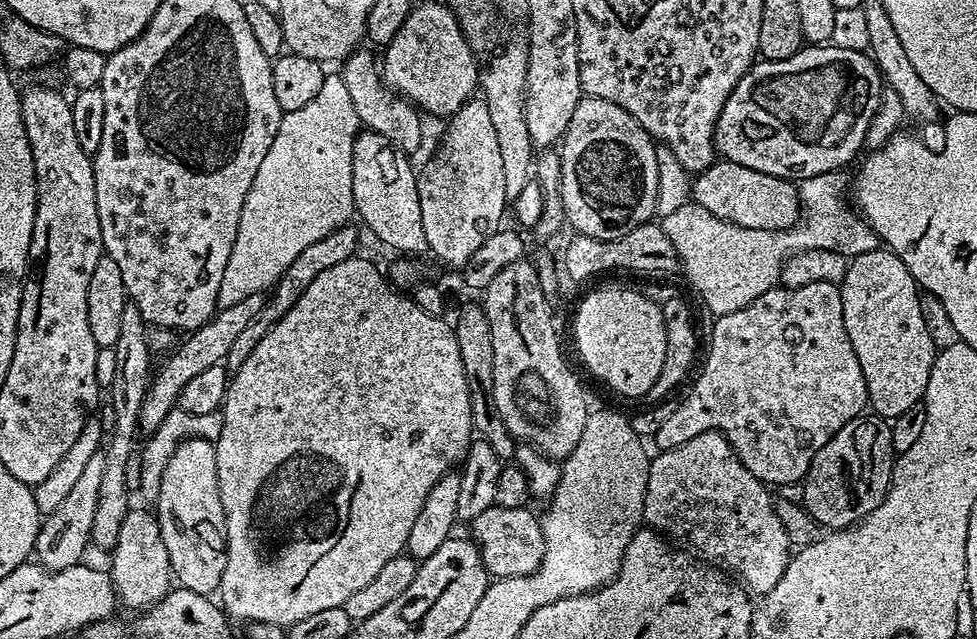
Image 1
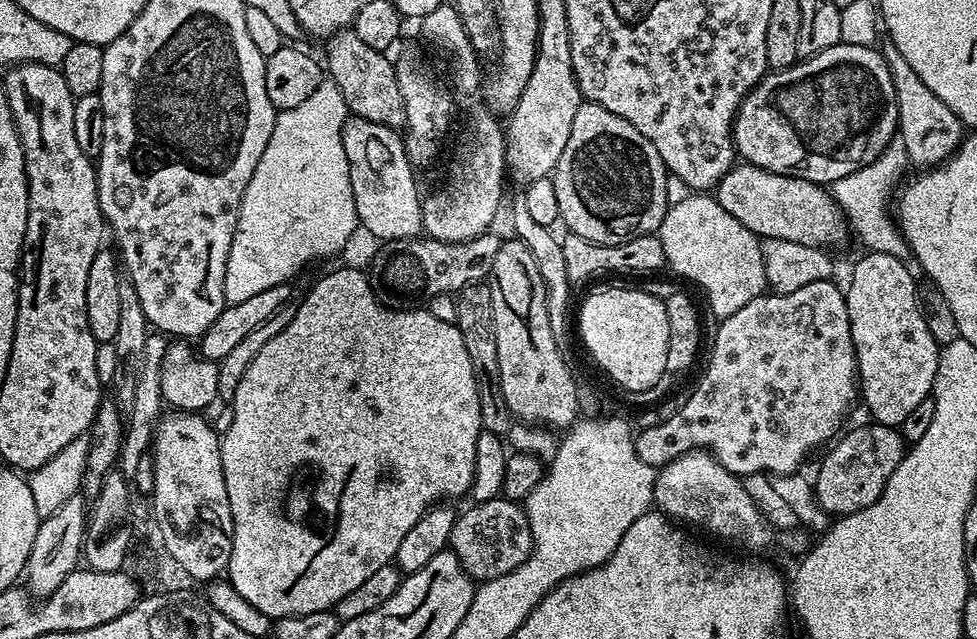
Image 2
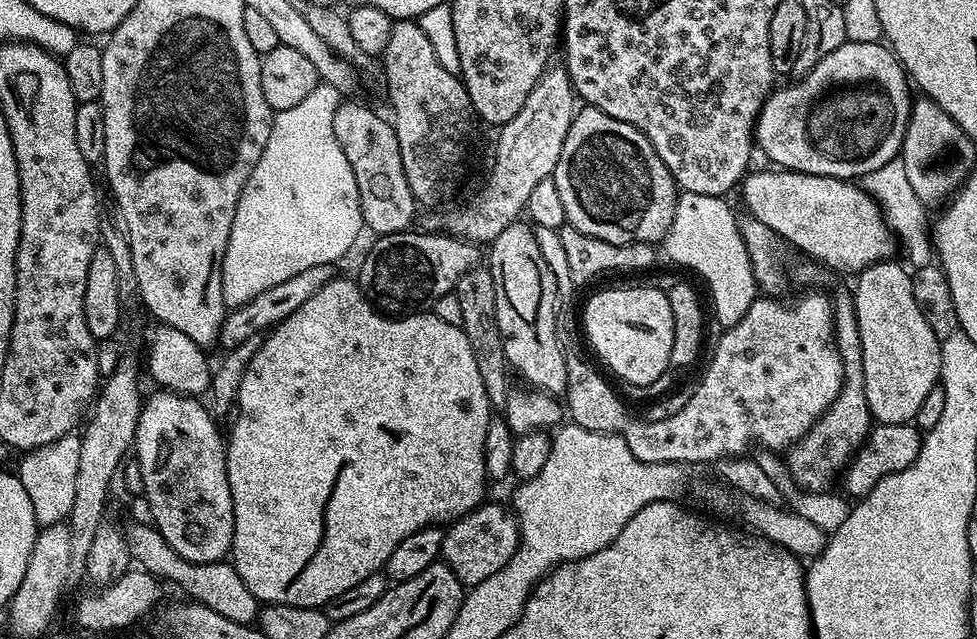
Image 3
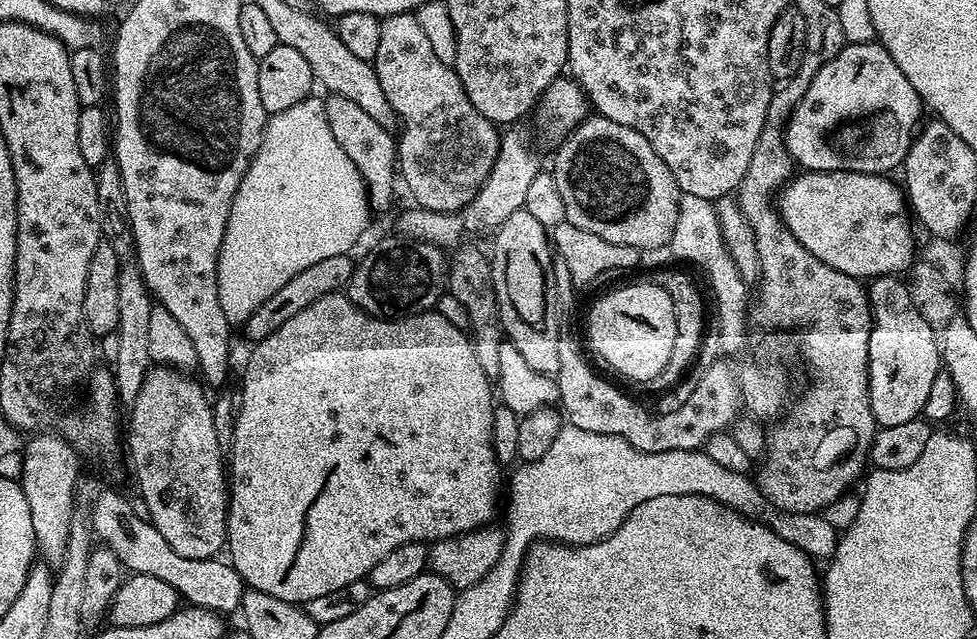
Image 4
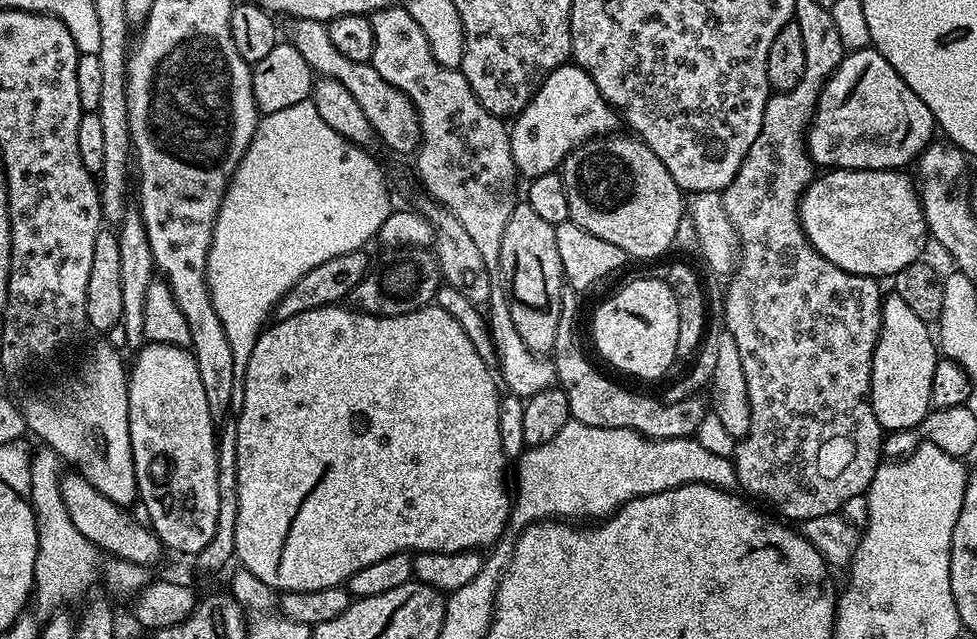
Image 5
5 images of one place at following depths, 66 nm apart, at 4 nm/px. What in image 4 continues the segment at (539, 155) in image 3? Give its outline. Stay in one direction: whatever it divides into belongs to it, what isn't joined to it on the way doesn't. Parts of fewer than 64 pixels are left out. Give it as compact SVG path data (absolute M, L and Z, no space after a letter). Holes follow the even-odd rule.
M520 126L509 127L500 137L500 157L494 162L482 190L478 190L476 197L464 207L462 215L459 212L439 212L411 206L412 208L406 209L397 218L395 231L412 240L430 242L445 250L461 243L460 235L463 234L464 228L468 232L495 234L510 214L524 207L526 190L541 171L542 164L532 153L532 144L528 141L527 134Z

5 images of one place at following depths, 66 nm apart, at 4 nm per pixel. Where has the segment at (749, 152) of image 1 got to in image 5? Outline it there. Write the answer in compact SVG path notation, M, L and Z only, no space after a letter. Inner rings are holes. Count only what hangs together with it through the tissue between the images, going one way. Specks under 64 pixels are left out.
M871 46L860 48L856 51L849 51L845 55L844 61L836 67L836 73L829 78L824 84L822 94L816 103L816 112L812 116L812 122L808 126L808 134L806 143L808 146L808 155L812 157L813 165L820 166L825 164L825 169L834 168L857 168L858 170L904 170L907 164L911 165L928 147L933 143L934 136L932 132L937 131L936 117L934 113L928 109L926 102L922 102L922 98L918 98L918 94L914 94L914 90L910 90L910 86L906 86L906 82L902 82L902 78L898 74L898 70L894 70L890 66L890 62L886 62L886 58L882 58L882 54L878 54L878 50Z

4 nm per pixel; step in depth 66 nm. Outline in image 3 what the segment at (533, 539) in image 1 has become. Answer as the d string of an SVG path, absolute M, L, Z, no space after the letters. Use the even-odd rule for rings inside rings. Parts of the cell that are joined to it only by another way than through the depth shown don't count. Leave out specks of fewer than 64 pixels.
M485 502L473 512L467 512L462 519L453 520L447 525L440 555L443 563L454 570L461 584L471 586L478 582L486 582L490 574L498 574L516 549L520 546L520 526L511 507Z

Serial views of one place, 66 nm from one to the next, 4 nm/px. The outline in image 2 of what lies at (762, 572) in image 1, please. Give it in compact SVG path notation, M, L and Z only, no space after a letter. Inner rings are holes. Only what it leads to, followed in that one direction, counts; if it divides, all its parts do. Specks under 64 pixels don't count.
M708 450L687 452L659 469L654 504L673 521L684 526L693 524L720 540L729 540L740 548L749 548L752 554L760 554L756 552L762 551L774 540L773 529L754 498L746 492L743 479L723 468Z

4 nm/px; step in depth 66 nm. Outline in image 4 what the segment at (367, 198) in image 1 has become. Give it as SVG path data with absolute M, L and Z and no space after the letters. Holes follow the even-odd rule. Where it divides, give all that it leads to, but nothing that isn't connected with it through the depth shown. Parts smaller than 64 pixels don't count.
M329 95L324 100L326 122L330 122L330 131L333 132L338 146L346 150L346 158L358 166L364 183L368 185L368 202L373 209L384 212L392 204L392 195L396 192L398 180L398 144L393 133L387 128L378 126L370 114L366 114L350 98Z

